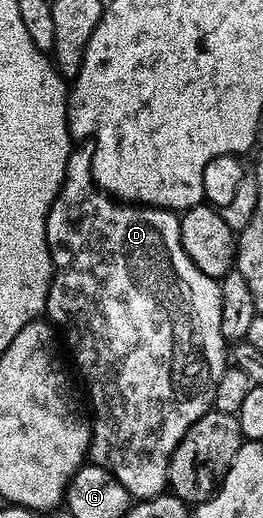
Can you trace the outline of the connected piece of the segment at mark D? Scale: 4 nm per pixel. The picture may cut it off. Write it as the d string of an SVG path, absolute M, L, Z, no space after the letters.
M88 144L77 145L73 149L72 155L68 157L64 186L58 192L46 220L46 240L54 267L52 283L48 289L46 314L51 325L59 331L62 338L62 333L64 333L64 338L68 341L69 348L72 349L72 358L76 361L81 376L88 381L88 394L92 397L92 410L90 406L91 461L95 465L109 470L122 484L122 488L126 488L126 492L132 495L133 499L156 498L168 490L168 465L174 448L178 448L182 436L186 436L190 427L207 410L213 409L214 392L218 388L218 380L222 376L222 372L226 369L226 343L222 336L222 300L220 299L219 281L202 273L192 263L190 256L186 256L186 252L182 248L180 220L173 211L159 210L156 206L137 206L113 200L93 182L92 146Z

